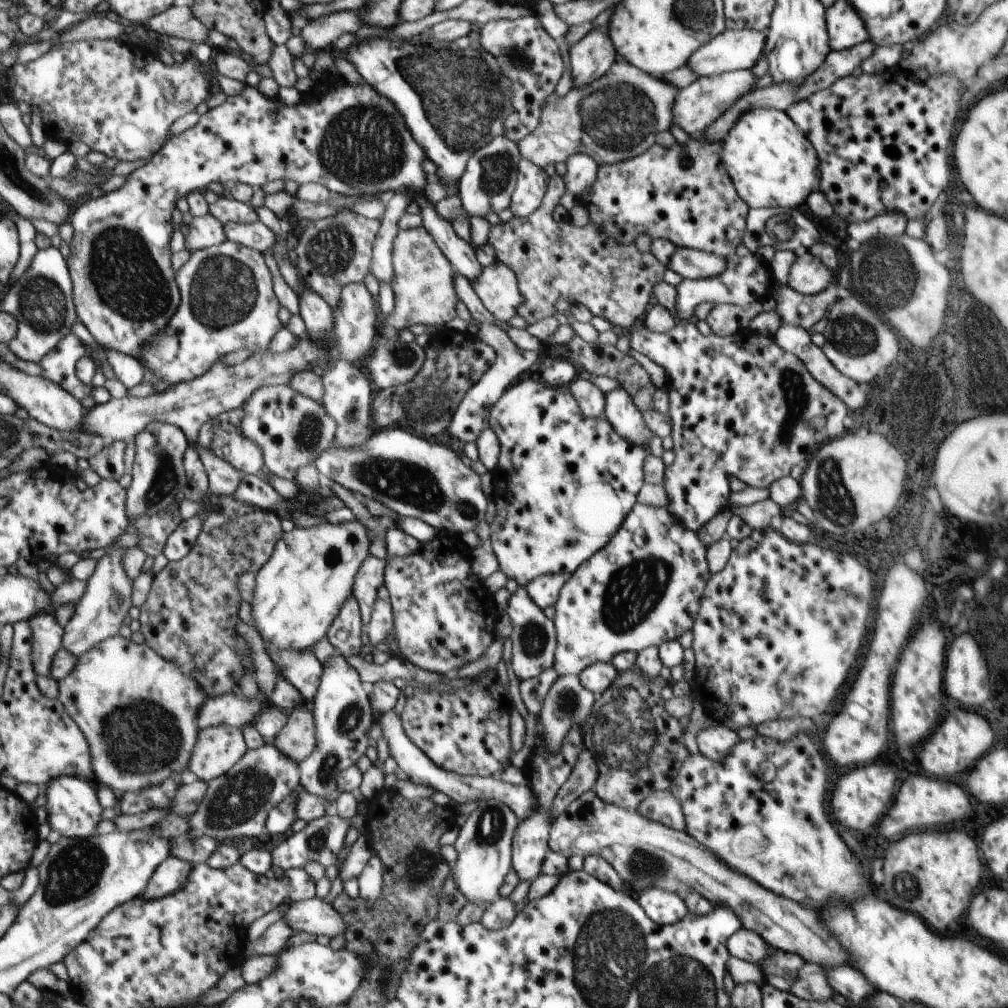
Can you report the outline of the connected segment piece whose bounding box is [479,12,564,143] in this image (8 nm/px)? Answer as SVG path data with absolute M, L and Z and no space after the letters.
M534 12L516 20L488 21L480 26L479 32L481 48L495 55L504 74L513 82L513 113L505 120L504 130L506 137L518 143L539 128L543 106L564 72L558 44L547 33Z

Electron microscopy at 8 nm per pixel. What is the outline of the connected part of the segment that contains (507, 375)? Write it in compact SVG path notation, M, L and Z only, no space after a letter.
M455 272L455 282L457 293L460 294L460 300L464 302L468 310L480 323L479 331L476 335L482 342L489 344L496 353L495 363L482 375L482 378L468 390L462 402L458 405L452 424L448 428L449 435L460 442L474 442L479 434L489 427L489 418L493 406L499 401L499 398L508 390L509 386L514 384L514 378L524 374L526 370L532 368L538 360L537 351L527 351L518 348L516 344L508 337L508 333L501 325L496 324L496 317L490 312L483 303L483 300L476 294L471 282L459 272Z

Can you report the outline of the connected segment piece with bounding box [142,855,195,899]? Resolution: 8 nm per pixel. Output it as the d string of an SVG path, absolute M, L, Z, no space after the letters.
M172 855L155 872L142 897L153 899L173 895L189 883L194 869L195 864Z

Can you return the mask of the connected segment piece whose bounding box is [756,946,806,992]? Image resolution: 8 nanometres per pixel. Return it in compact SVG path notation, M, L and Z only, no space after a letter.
M769 946L769 957L756 963L761 966L768 984L778 990L791 992L805 960L797 954L787 953Z

